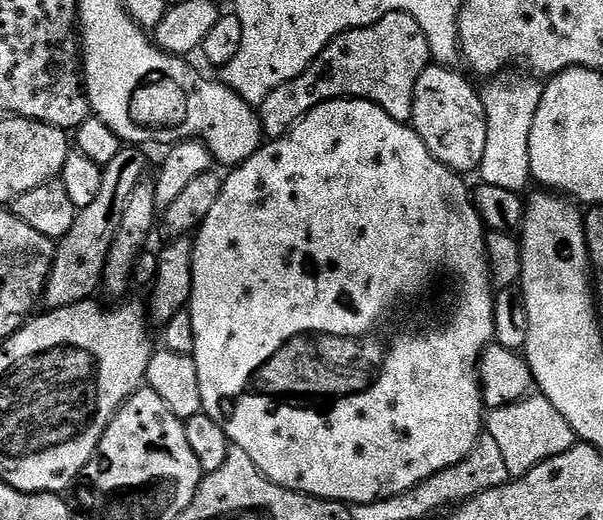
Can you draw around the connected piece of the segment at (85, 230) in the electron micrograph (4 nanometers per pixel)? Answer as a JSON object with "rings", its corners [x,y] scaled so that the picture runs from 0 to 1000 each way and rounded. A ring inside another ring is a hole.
{"rings":[[[209,281],[171,325],[171,356],[164,362],[158,387],[151,394],[133,400],[124,433],[93,469],[95,490],[88,496],[88,515],[75,544],[71,583],[76,592],[116,590],[126,583],[153,577],[167,552],[167,529],[174,521],[177,487],[184,479],[184,463],[191,456],[191,440],[197,440],[197,425],[204,425],[204,402],[211,402],[211,387],[217,387],[217,371],[224,371],[224,356],[242,342],[239,288],[226,281]]]}

